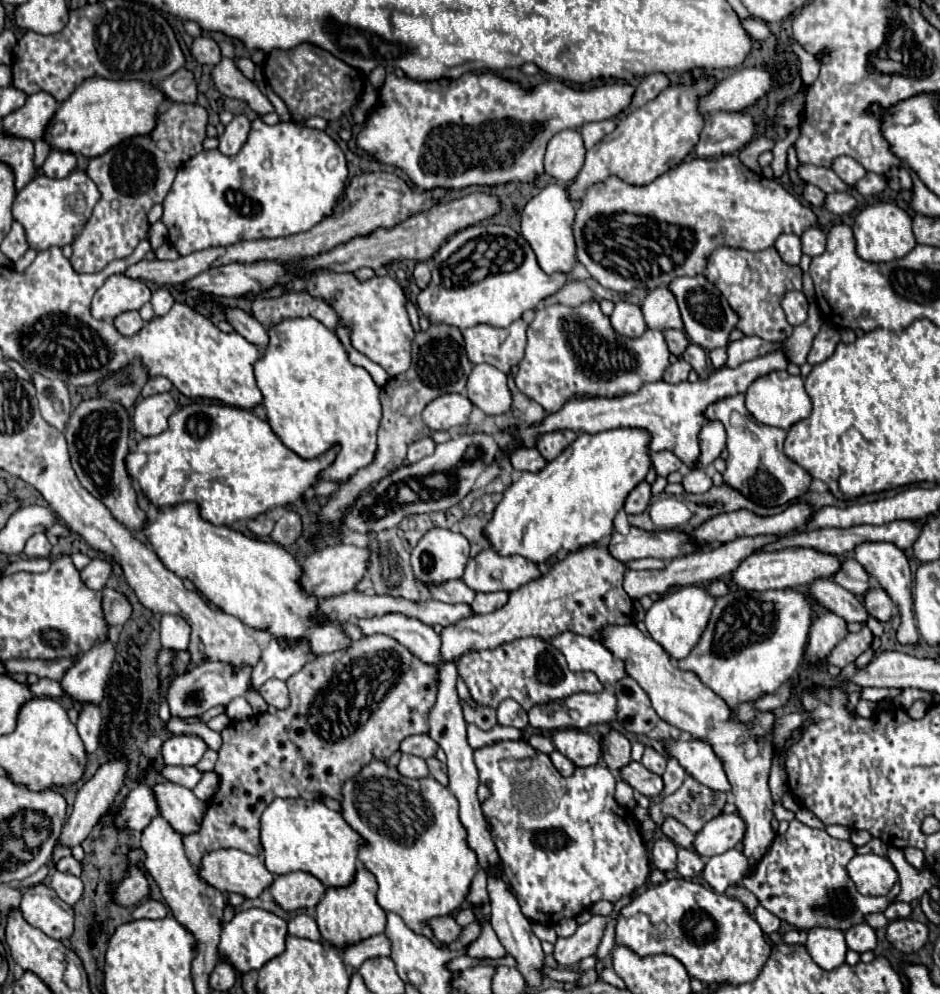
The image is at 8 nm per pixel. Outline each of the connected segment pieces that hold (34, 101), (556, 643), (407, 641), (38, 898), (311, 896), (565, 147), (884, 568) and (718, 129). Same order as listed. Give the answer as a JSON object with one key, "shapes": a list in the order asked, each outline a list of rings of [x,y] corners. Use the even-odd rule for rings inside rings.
{"shapes":[[[[39,91],[27,97],[25,105],[3,119],[1,131],[23,137],[23,139],[39,139],[45,135],[49,121],[53,119],[59,103],[47,91]]],[[[565,631],[557,637],[551,637],[549,643],[565,655],[571,671],[593,671],[603,685],[615,685],[627,675],[623,663],[591,637]]],[[[383,615],[375,619],[361,619],[357,625],[361,627],[363,635],[375,635],[375,633],[391,635],[421,661],[435,665],[441,663],[439,635],[433,631],[433,627],[423,625],[417,619],[409,619],[405,615]]],[[[47,885],[29,887],[23,893],[23,919],[53,939],[67,939],[73,933],[73,909],[65,905]]],[[[293,871],[277,875],[269,885],[273,899],[287,911],[299,911],[305,907],[315,907],[325,893],[325,885],[305,871]]],[[[579,131],[557,133],[545,151],[545,173],[557,179],[557,183],[569,183],[585,161],[585,145]]],[[[861,543],[853,557],[861,563],[861,567],[869,573],[869,577],[873,581],[877,581],[887,595],[893,599],[893,603],[897,605],[897,613],[899,613],[899,629],[897,629],[897,641],[901,645],[917,645],[919,643],[919,629],[917,629],[917,621],[915,621],[915,613],[913,613],[913,595],[911,595],[911,569],[909,569],[909,561],[905,557],[903,551],[899,551],[893,543]]],[[[717,111],[707,117],[705,129],[701,133],[701,139],[695,147],[697,157],[721,157],[721,155],[731,155],[743,149],[753,137],[755,137],[757,125],[753,117],[747,111]]]]}

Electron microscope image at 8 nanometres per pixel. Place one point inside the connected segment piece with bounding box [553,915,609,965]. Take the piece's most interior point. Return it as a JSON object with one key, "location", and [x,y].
{"location":[568,950]}

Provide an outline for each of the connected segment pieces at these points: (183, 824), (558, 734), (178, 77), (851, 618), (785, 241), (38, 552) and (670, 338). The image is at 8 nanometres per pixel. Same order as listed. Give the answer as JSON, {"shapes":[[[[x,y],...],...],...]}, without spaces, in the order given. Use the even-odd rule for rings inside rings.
{"shapes":[[[[157,783],[153,785],[155,797],[161,809],[161,817],[169,821],[169,825],[179,835],[197,833],[201,821],[205,817],[207,803],[197,799],[191,789],[175,785],[175,783]]],[[[557,729],[553,735],[553,743],[577,767],[595,765],[597,759],[601,757],[601,743],[587,731]]],[[[177,71],[169,79],[165,79],[159,89],[167,95],[171,101],[181,101],[181,103],[195,103],[197,99],[197,83],[193,79],[191,71]]],[[[821,577],[821,579],[813,581],[813,585],[809,585],[809,597],[815,603],[819,603],[821,607],[841,615],[847,623],[867,621],[867,617],[869,617],[863,603],[855,595],[851,595],[847,589],[833,583],[831,579]]],[[[781,235],[775,241],[775,249],[781,253],[781,259],[789,265],[799,265],[801,259],[801,241],[797,235]]],[[[35,533],[27,543],[25,543],[25,551],[27,557],[49,557],[51,553],[51,545],[45,537],[45,533]]],[[[667,329],[663,335],[665,335],[665,341],[667,341],[669,351],[671,351],[673,355],[681,357],[683,351],[685,351],[685,347],[689,345],[685,333],[683,333],[683,331],[677,331],[677,329]]]]}

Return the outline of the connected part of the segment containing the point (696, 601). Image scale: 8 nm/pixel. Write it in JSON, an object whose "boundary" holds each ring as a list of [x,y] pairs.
{"boundary":[[[689,585],[689,587],[679,587],[677,591],[669,591],[665,597],[655,601],[651,609],[645,613],[645,627],[673,661],[679,661],[681,657],[687,657],[689,651],[697,645],[701,633],[705,631],[705,625],[709,621],[711,609],[715,605],[715,599],[699,585]]]}

